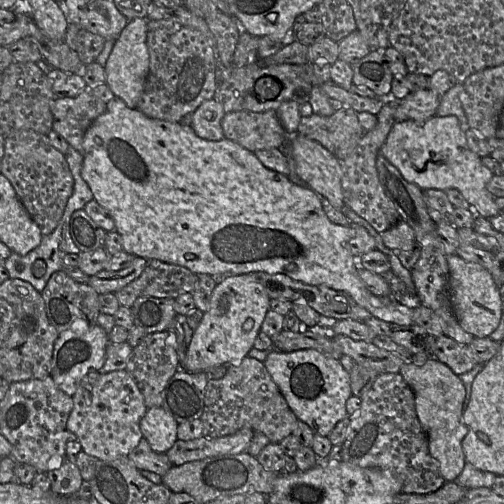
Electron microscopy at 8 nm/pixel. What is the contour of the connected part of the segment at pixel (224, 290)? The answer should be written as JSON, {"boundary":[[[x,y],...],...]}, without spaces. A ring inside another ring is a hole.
{"boundary":[[[253,273],[227,275],[220,277],[212,292],[209,307],[204,312],[202,320],[194,330],[183,361],[184,370],[190,373],[206,372],[220,364],[238,365],[253,347],[255,338],[270,307],[270,298],[264,287],[255,279]]]}

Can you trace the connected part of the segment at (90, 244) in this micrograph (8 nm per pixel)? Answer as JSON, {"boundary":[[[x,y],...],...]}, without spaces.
{"boundary":[[[83,209],[72,213],[69,220],[72,241],[81,252],[104,247],[106,231],[92,221]]]}

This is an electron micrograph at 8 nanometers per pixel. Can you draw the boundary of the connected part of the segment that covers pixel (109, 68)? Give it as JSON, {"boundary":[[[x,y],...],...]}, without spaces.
{"boundary":[[[135,18],[128,22],[118,35],[108,60],[104,66],[106,81],[113,94],[121,98],[125,104],[134,109],[144,91],[146,78],[149,73],[149,51],[147,46],[148,18]]]}

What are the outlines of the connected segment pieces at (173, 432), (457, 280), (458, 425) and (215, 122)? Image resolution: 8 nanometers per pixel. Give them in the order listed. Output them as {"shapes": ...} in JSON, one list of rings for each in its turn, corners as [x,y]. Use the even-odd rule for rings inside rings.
{"shapes":[[[[162,406],[148,408],[140,421],[143,437],[151,449],[166,453],[178,440],[178,423]]],[[[456,254],[447,255],[447,263],[448,297],[460,326],[475,338],[489,337],[497,329],[503,314],[499,286],[489,271],[478,263],[468,262]]],[[[429,359],[423,365],[406,362],[399,373],[414,392],[416,413],[426,433],[431,456],[439,462],[446,482],[455,481],[467,463],[462,448],[462,441],[468,434],[463,422],[466,390],[461,378],[438,359]]],[[[215,98],[204,101],[193,113],[191,128],[202,139],[222,140],[225,138],[222,128],[224,115],[222,105]]]]}

